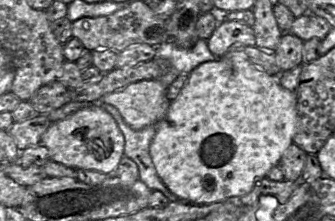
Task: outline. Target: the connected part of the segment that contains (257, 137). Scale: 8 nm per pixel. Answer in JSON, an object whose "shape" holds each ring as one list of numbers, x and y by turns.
{"shape":[[229,50,222,57,200,64,188,75,178,97,170,102,165,116,156,124,156,133,149,149,150,156,158,176,168,190,178,197,179,201,195,205,223,202,231,197,242,197,248,194,259,180,267,177,269,170,279,163,286,149,293,143,296,127,297,95,284,89,279,84,277,77,256,67,242,53]]}

